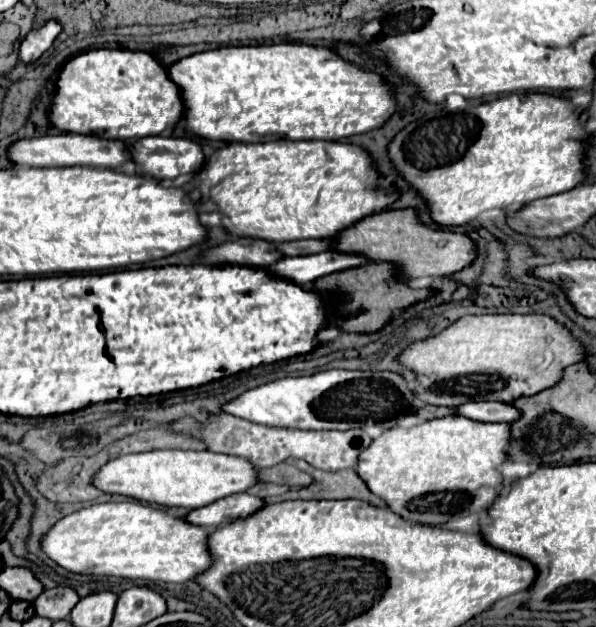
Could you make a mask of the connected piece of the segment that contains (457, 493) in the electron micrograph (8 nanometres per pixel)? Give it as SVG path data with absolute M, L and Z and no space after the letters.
M402 415L396 427L376 437L372 445L360 453L358 475L368 483L368 489L382 497L388 507L412 523L442 525L452 519L460 519L472 513L484 513L500 495L504 475L500 465L508 459L508 445L512 437L510 423L480 423L468 417L451 415L424 421L412 420L412 415Z

